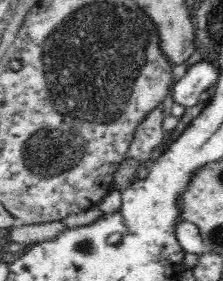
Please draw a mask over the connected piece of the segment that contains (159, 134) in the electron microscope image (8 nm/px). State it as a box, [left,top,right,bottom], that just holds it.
[125,105,165,165]

